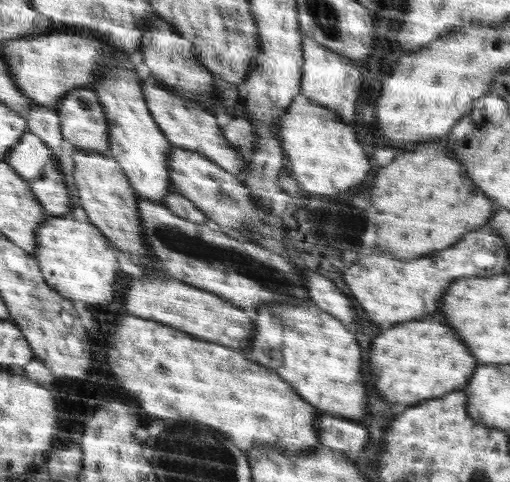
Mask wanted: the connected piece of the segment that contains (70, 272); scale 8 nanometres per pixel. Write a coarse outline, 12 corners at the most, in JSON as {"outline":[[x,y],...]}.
{"outline":[[85,215],[48,216],[35,260],[83,306],[110,303],[118,262]]}

